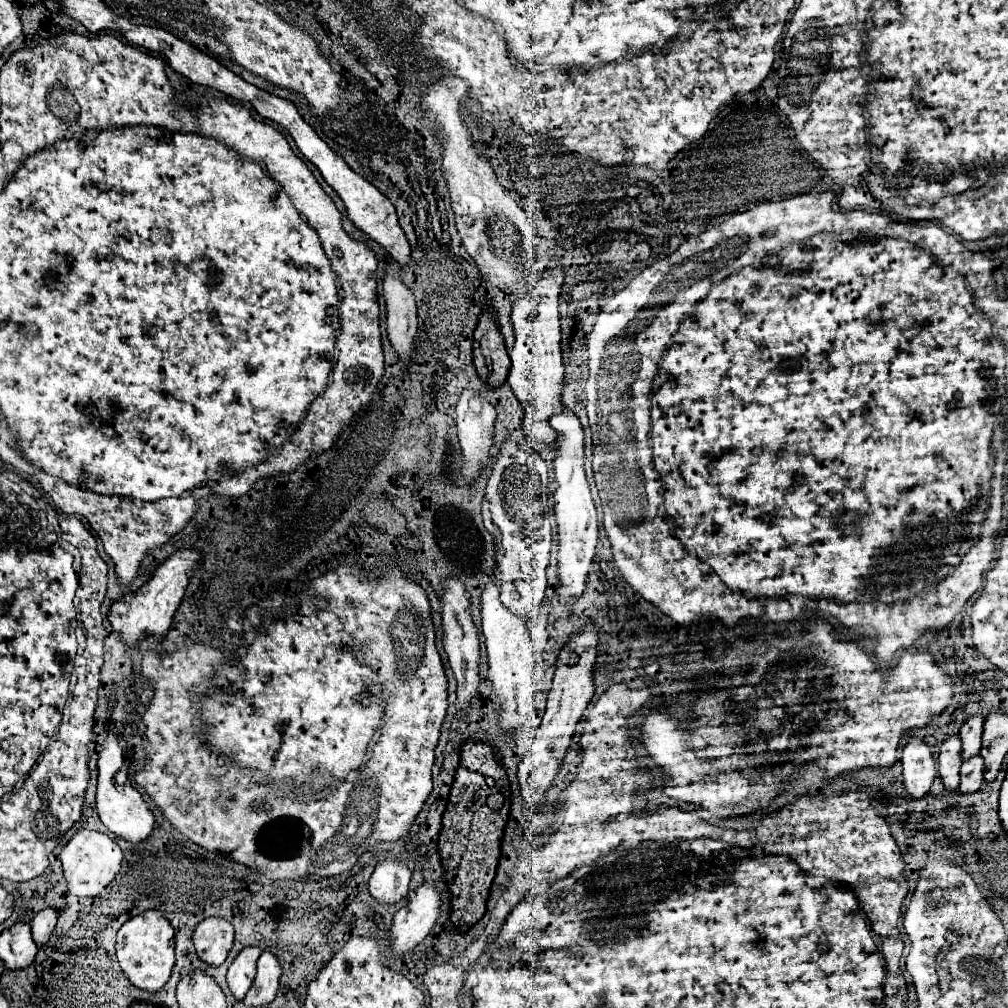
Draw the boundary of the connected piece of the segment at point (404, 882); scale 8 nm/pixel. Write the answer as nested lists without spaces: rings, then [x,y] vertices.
[[[379,861],[369,881],[369,895],[383,905],[395,905],[409,895],[411,869],[403,863]]]

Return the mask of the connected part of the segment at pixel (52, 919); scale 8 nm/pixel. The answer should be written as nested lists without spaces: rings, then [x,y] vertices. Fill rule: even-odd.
[[[51,907],[39,911],[39,913],[33,917],[33,921],[31,921],[31,935],[33,935],[33,941],[35,941],[39,947],[43,947],[43,945],[49,941],[51,933],[53,933],[53,929],[55,929],[55,923],[57,923],[57,911],[51,909]]]

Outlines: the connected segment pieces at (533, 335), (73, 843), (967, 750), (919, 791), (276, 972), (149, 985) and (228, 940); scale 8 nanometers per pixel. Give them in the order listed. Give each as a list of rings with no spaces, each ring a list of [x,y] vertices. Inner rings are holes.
[[[555,267],[535,285],[533,291],[517,297],[511,313],[515,325],[515,347],[511,351],[511,371],[507,383],[523,407],[523,433],[525,441],[555,443],[555,429],[549,425],[549,417],[563,409],[563,361],[561,361],[561,329],[559,329],[559,293],[563,285],[563,269]]]
[[[81,829],[61,849],[59,859],[63,863],[63,875],[65,875],[69,891],[73,895],[77,895],[77,897],[93,897],[93,895],[97,895],[103,887],[107,887],[117,877],[117,873],[121,871],[121,859],[123,859],[123,855],[121,855],[119,845],[115,843],[115,839],[107,837],[105,833]],[[93,869],[107,869],[107,879],[99,879],[99,883],[93,883]]]
[[[979,715],[969,717],[961,729],[959,729],[959,737],[961,737],[961,757],[963,761],[979,755],[981,749],[981,735],[983,735],[983,723],[985,719]]]
[[[911,737],[903,749],[901,765],[905,791],[911,795],[911,799],[923,799],[937,777],[937,765],[931,757],[929,745],[917,737]]]
[[[263,951],[263,955],[257,961],[257,977],[243,1003],[249,1007],[261,1007],[271,1003],[279,989],[279,977],[281,977],[279,961],[271,951]]]
[[[151,909],[129,919],[117,931],[117,943],[123,945],[115,949],[117,959],[121,965],[121,971],[131,981],[131,985],[149,993],[161,991],[175,965],[175,931],[169,925],[169,921],[163,917],[163,913]]]
[[[217,917],[203,919],[193,933],[193,947],[203,963],[219,967],[233,947],[233,925]]]

